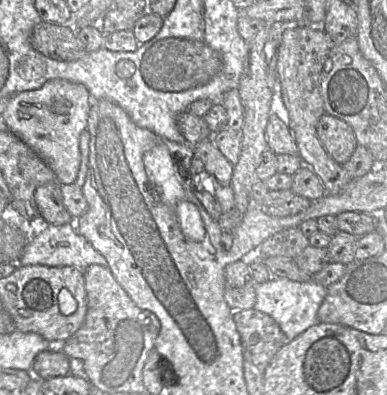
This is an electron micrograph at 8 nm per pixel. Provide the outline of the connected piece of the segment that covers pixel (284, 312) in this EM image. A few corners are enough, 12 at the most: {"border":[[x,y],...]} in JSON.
{"border":[[271,277],[253,309],[288,340],[318,323],[327,288]]}

